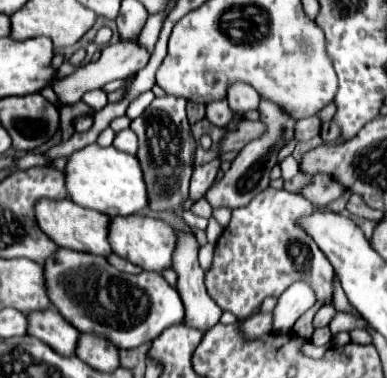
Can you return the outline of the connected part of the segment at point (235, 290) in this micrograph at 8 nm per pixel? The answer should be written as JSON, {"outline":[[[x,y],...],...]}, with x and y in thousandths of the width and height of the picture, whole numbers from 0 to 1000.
{"outline":[[[690,497],[674,513],[664,513],[638,545],[607,550],[602,577],[587,598],[592,619],[571,619],[556,651],[550,704],[530,725],[530,751],[540,767],[540,783],[576,815],[597,820],[612,841],[643,836],[690,783],[721,783],[731,767],[742,767],[747,751],[767,741],[793,741],[814,767],[824,794],[845,794],[860,783],[860,704],[840,683],[840,672],[824,661],[814,635],[773,598],[773,577],[809,566],[809,540],[788,529],[778,513],[752,513],[742,503],[711,503]]]}

